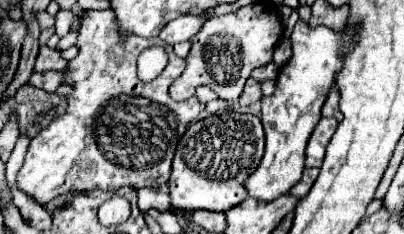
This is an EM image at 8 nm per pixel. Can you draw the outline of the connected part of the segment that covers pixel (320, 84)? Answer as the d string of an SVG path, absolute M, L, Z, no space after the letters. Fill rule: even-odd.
M298 22L292 36L294 54L286 66L280 68L276 90L272 96L262 98L262 124L266 132L266 152L260 166L246 178L244 188L248 196L260 202L272 202L282 194L288 194L294 184L300 182L304 170L304 150L308 136L318 124L320 108L334 84L334 76L340 68L340 54L346 52L346 44L352 46L356 40L354 30L332 32L330 28L310 28Z

